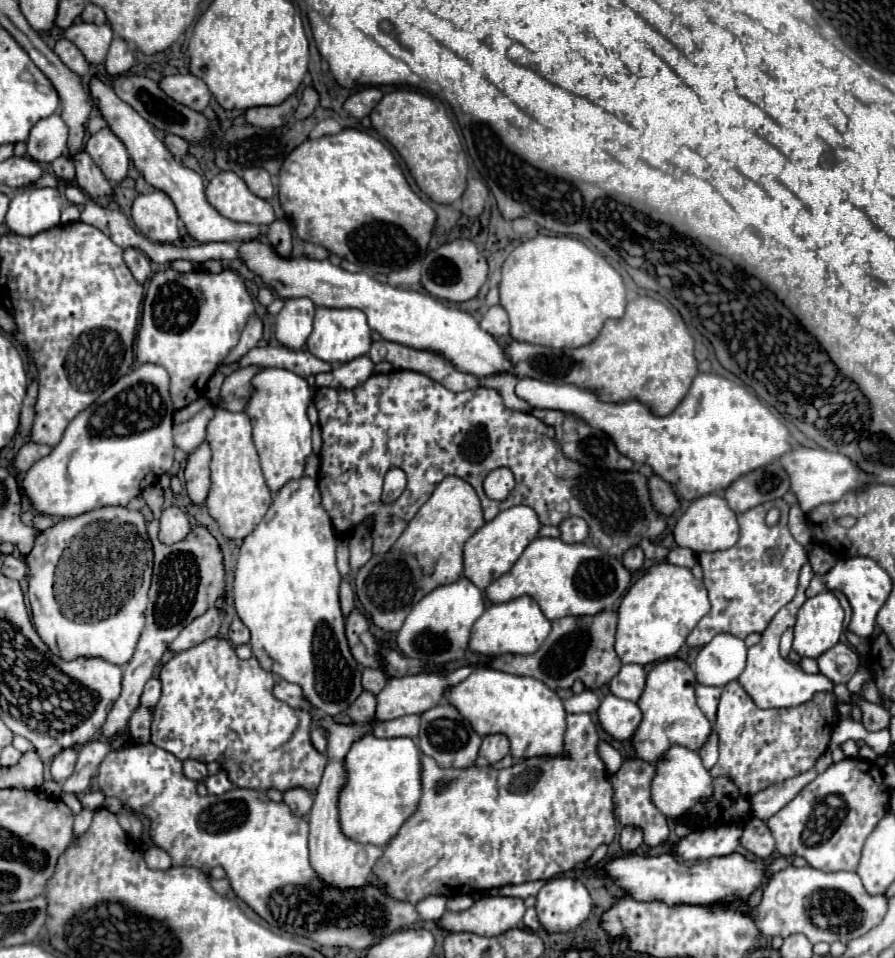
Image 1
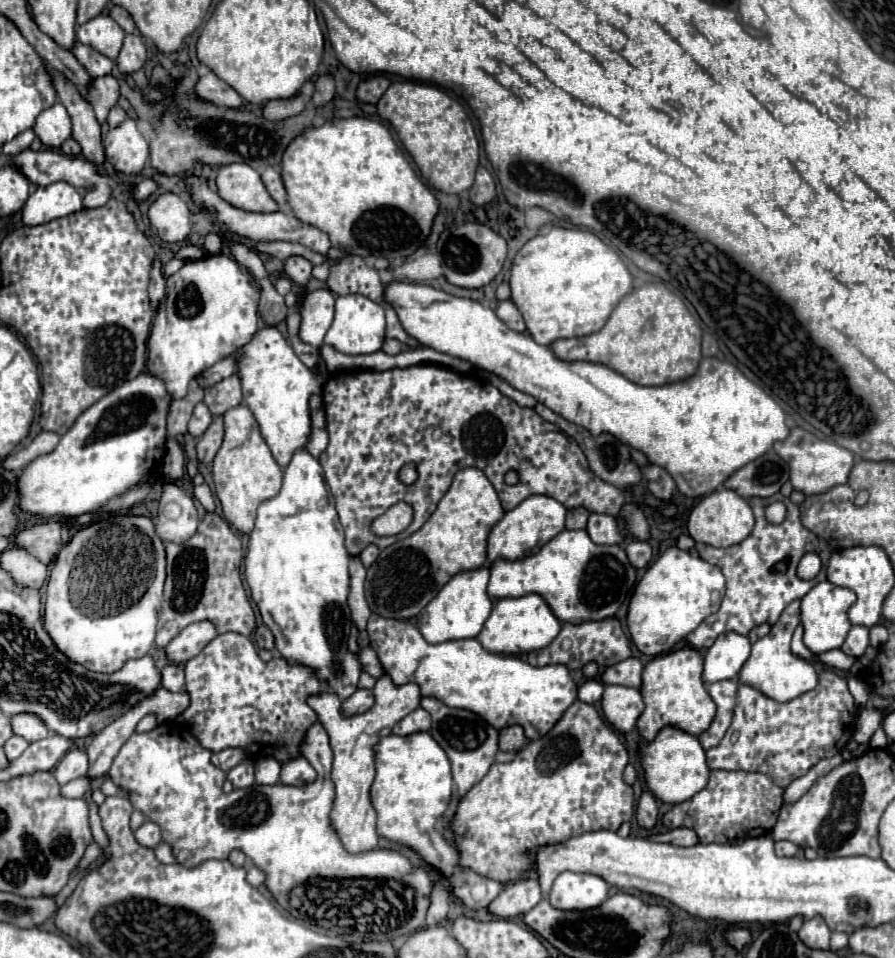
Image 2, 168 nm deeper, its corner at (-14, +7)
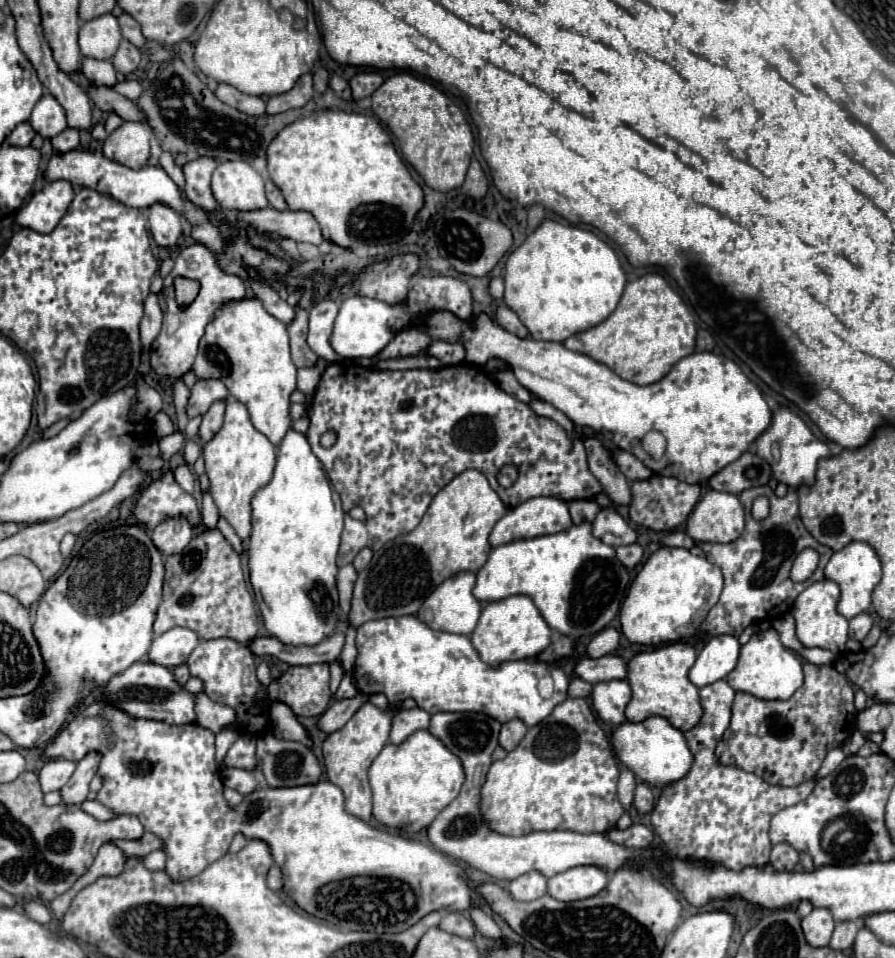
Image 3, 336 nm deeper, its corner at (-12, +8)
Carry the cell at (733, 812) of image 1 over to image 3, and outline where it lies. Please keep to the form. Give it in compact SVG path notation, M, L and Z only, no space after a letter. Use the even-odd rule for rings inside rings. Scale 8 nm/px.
M718 680L700 688L702 718L700 722L684 732L688 748L694 756L690 772L672 784L668 784L654 810L650 814L651 826L660 836L662 846L678 860L704 862L706 868L724 866L728 870L744 870L748 866L764 868L772 844L768 840L768 826L772 816L786 808L802 802L814 790L816 780L808 780L794 788L772 786L756 774L748 774L736 766L724 766L718 762L716 744L730 724L730 708L734 690L726 680Z

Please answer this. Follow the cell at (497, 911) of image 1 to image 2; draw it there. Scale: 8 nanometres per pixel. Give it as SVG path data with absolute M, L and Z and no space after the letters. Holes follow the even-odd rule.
M520 879L516 883L506 885L506 889L488 905L488 913L512 919L522 917L542 899L540 887L536 879Z

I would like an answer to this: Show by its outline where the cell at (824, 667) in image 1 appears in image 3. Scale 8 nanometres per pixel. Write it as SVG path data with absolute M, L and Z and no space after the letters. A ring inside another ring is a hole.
M862 612L850 620L850 636L854 640L864 640L870 628L872 628L872 616L868 612Z

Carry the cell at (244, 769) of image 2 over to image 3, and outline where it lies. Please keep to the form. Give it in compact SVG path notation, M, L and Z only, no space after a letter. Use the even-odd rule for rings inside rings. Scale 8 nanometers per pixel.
M240 768L222 770L222 780L224 780L224 786L238 790L242 796L252 794L252 790L256 790L254 776L250 772L246 772L246 770L240 770Z

